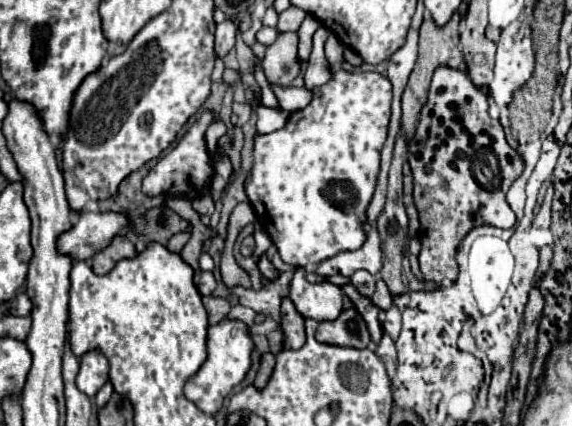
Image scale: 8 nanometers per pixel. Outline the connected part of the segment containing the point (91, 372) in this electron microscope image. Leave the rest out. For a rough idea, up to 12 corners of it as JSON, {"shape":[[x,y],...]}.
{"shape":[[99,351],[81,357],[77,387],[95,397],[109,381],[109,361]]}

